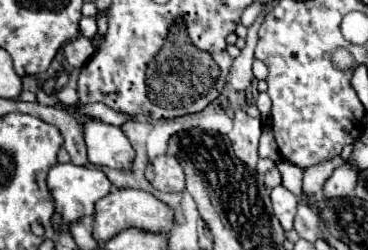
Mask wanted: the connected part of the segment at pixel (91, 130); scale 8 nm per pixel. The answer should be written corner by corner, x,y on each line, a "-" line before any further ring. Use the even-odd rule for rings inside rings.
93,119
83,123
83,135
89,163
115,169
127,169
131,165
133,147
129,145
129,139
121,127

